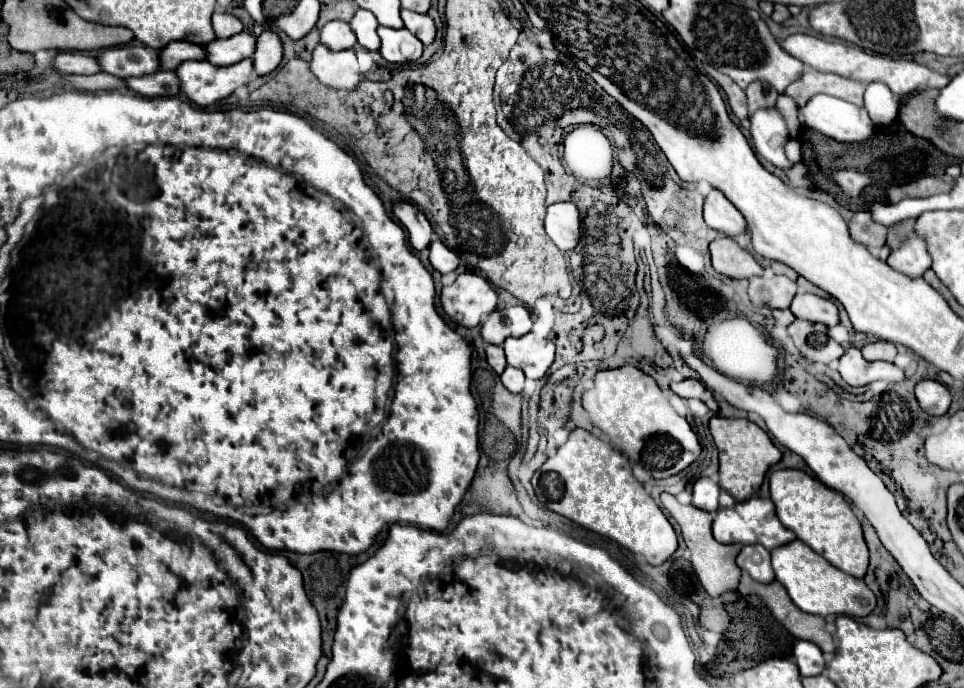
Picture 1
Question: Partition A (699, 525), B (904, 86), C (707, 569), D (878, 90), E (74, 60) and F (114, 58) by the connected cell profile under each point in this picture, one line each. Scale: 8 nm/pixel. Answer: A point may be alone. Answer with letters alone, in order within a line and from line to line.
A C
B
D
E
F

